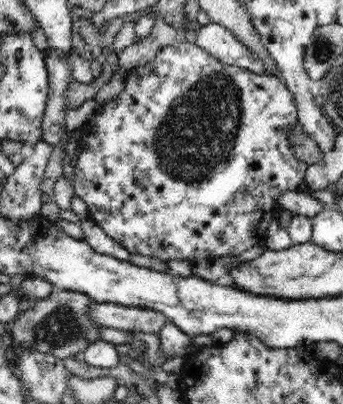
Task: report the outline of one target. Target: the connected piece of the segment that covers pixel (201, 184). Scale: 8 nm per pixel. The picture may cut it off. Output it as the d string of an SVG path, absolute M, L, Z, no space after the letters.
M180 39L176 45L169 45L163 47L152 61L148 62L144 66L139 66L132 69L127 73L126 87L118 95L106 103L99 106L97 115L94 116L94 119L89 121L81 130L80 130L80 144L82 145L82 153L78 155L78 163L75 165L75 178L72 182L75 195L78 195L84 203L87 205L90 219L94 224L97 224L98 227L102 228L108 237L111 237L116 243L119 243L124 249L127 249L130 253L140 253L140 255L146 255L146 257L158 257L162 261L172 261L172 259L202 259L202 258L222 258L223 256L238 256L242 251L249 250L254 246L263 244L264 237L267 231L270 229L270 223L272 219L276 217L276 213L279 213L283 210L282 207L277 203L280 193L284 191L292 191L298 189L298 185L304 181L304 173L308 169L308 165L300 162L296 156L294 156L294 146L290 144L290 133L289 131L293 128L298 127L300 122L297 117L297 108L295 107L295 101L293 94L289 91L289 88L286 86L286 82L282 78L275 77L274 74L256 74L253 70L244 69L238 65L228 65L224 61L220 61L218 58L212 57L206 50L198 47L193 41L187 41Z

